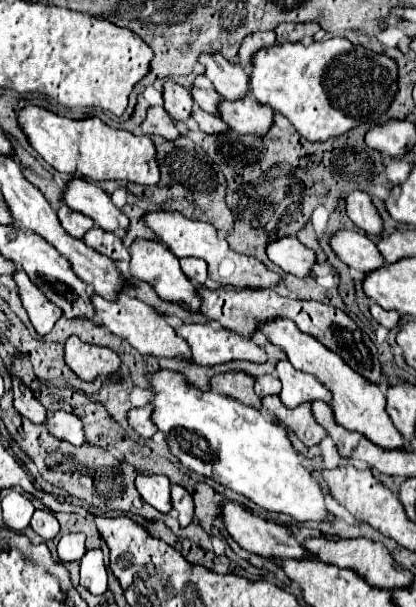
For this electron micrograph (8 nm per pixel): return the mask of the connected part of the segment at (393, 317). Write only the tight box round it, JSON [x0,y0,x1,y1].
[370,303,400,329]

